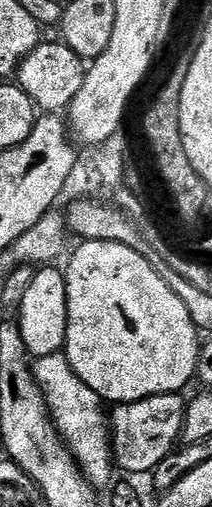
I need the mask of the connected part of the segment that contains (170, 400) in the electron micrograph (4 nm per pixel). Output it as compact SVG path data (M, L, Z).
M181 393L157 394L144 400L124 402L113 407L108 417L110 449L114 455L114 465L123 475L146 474L172 454L182 437L182 422L185 420L186 406Z

